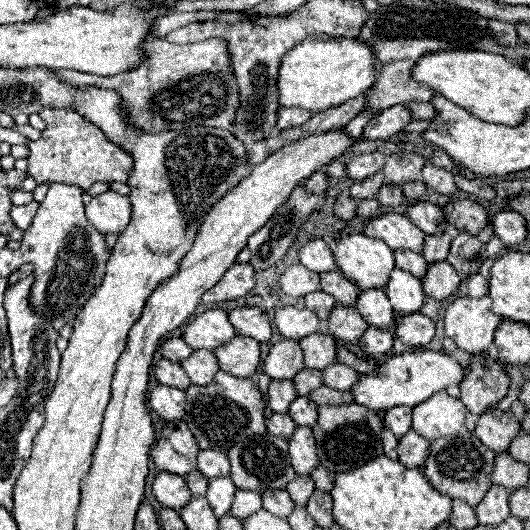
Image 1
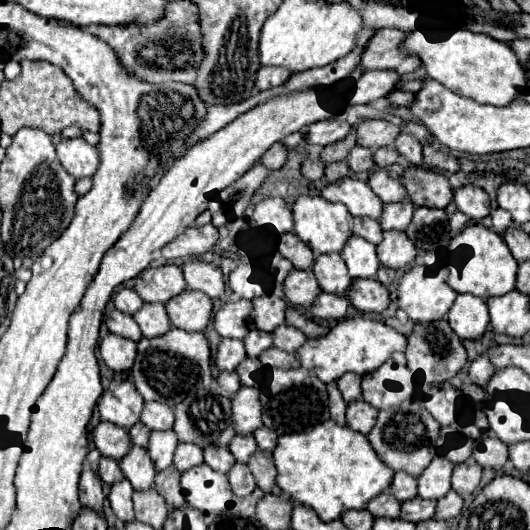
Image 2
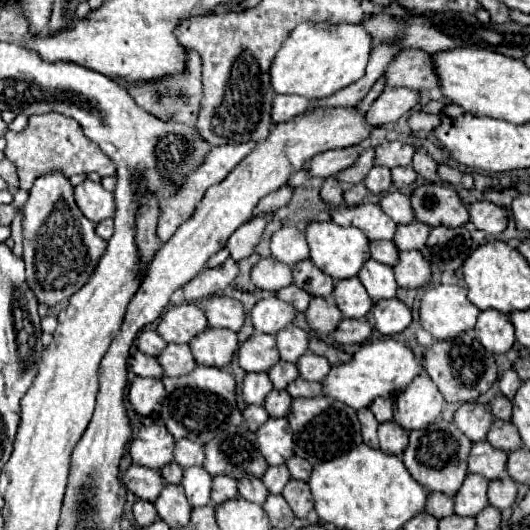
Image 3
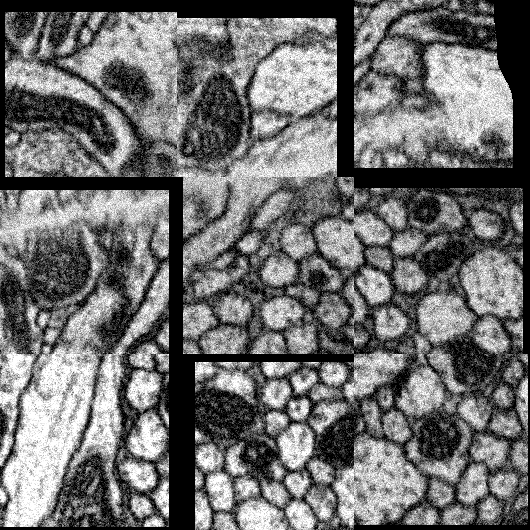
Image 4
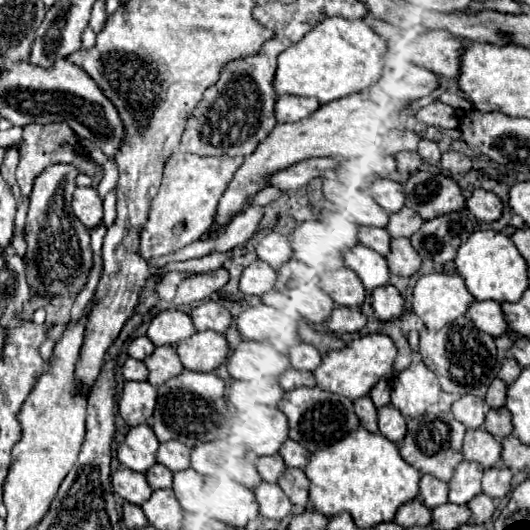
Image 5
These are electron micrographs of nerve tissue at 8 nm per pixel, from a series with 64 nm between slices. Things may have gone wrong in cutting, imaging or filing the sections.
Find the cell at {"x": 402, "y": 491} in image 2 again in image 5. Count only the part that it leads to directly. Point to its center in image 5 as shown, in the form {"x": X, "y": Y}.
{"x": 432, "y": 493}

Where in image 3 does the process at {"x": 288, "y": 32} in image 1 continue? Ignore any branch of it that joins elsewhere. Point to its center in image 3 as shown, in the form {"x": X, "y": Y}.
{"x": 237, "y": 49}

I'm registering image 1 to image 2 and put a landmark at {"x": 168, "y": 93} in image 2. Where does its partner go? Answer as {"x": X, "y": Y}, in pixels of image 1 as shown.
{"x": 195, "y": 138}

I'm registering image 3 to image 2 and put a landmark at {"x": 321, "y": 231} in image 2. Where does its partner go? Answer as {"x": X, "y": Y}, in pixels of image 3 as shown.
{"x": 343, "y": 259}

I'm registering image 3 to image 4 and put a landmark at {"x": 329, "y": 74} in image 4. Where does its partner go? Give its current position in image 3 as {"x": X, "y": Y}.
{"x": 355, "y": 54}

